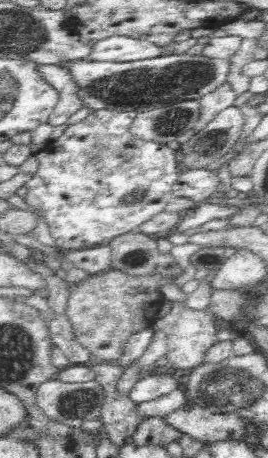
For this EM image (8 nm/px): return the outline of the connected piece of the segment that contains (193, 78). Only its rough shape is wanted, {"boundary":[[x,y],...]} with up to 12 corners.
{"boundary":[[204,54],[132,62],[76,59],[83,107],[144,112],[200,100],[229,60]]}

